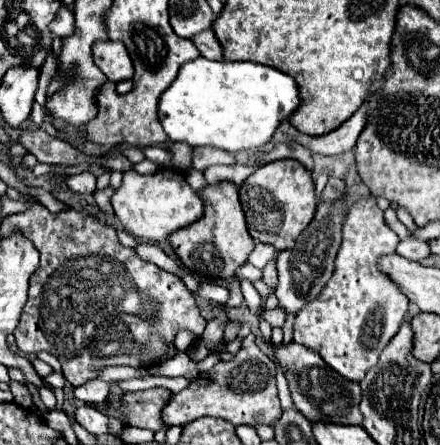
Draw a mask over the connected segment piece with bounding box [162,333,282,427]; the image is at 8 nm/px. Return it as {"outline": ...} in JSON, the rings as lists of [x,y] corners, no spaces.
{"outline":[[[254,335],[242,339],[240,351],[230,361],[216,363],[210,371],[200,373],[186,389],[176,393],[162,409],[162,421],[166,427],[184,425],[200,417],[220,417],[232,425],[274,425],[282,415],[278,389],[276,389],[276,367],[256,345]]]}

